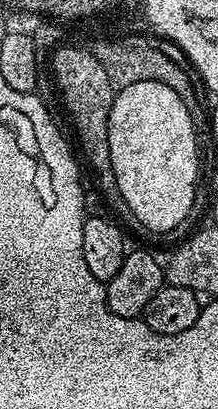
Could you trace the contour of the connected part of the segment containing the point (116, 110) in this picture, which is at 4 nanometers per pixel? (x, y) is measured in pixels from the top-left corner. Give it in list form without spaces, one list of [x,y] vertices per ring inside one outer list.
[[[135,82],[117,94],[109,115],[109,149],[117,189],[123,202],[127,202],[130,217],[134,216],[149,232],[173,232],[190,219],[189,211],[199,193],[196,131],[183,98],[171,86],[163,86],[163,82]]]

